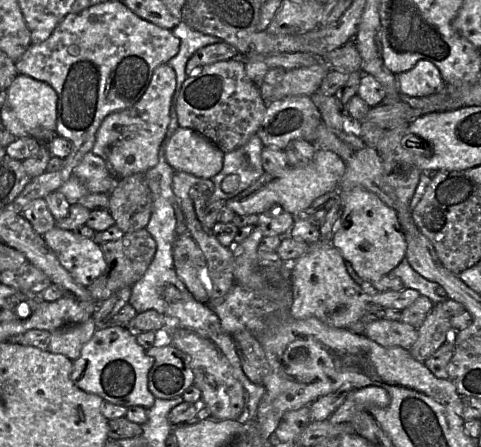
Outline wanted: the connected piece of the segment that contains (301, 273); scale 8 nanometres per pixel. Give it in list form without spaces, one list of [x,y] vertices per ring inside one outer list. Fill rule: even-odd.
[[[320,241],[292,263],[290,275],[292,302],[288,317],[315,317],[327,325],[348,329],[359,321],[370,302],[371,291],[363,288],[350,276],[346,260],[330,243]]]

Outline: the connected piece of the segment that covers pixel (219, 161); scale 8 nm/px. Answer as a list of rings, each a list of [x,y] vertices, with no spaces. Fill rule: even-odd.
[[[180,126],[165,146],[165,158],[175,171],[209,179],[222,170],[224,154],[200,133]]]

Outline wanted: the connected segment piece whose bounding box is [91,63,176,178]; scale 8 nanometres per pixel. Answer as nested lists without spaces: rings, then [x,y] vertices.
[[[167,63],[153,72],[142,97],[132,106],[107,115],[100,124],[92,152],[100,156],[114,178],[142,173],[157,165],[159,150],[165,141],[170,123],[171,99],[175,90],[175,71]]]

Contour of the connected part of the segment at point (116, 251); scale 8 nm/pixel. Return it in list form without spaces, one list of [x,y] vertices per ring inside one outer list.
[[[145,228],[126,233],[116,241],[105,242],[100,245],[106,260],[106,269],[87,287],[90,295],[97,302],[107,300],[123,287],[133,286],[145,274],[156,252],[156,242]]]

